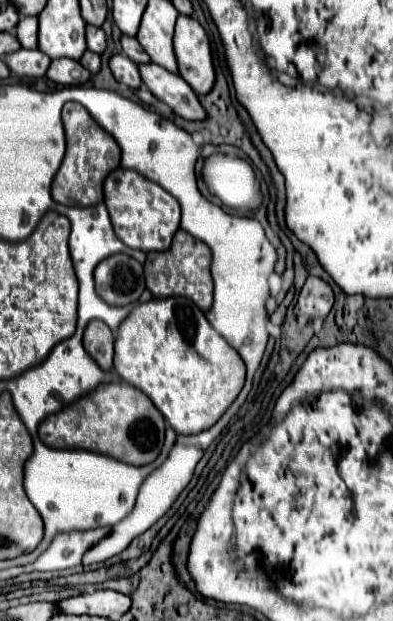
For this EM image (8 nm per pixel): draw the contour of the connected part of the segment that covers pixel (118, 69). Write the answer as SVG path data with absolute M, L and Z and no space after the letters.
M112 55L110 57L110 71L116 77L118 83L128 85L130 89L138 89L142 85L140 73L138 73L138 65L134 61L130 61L126 55Z

